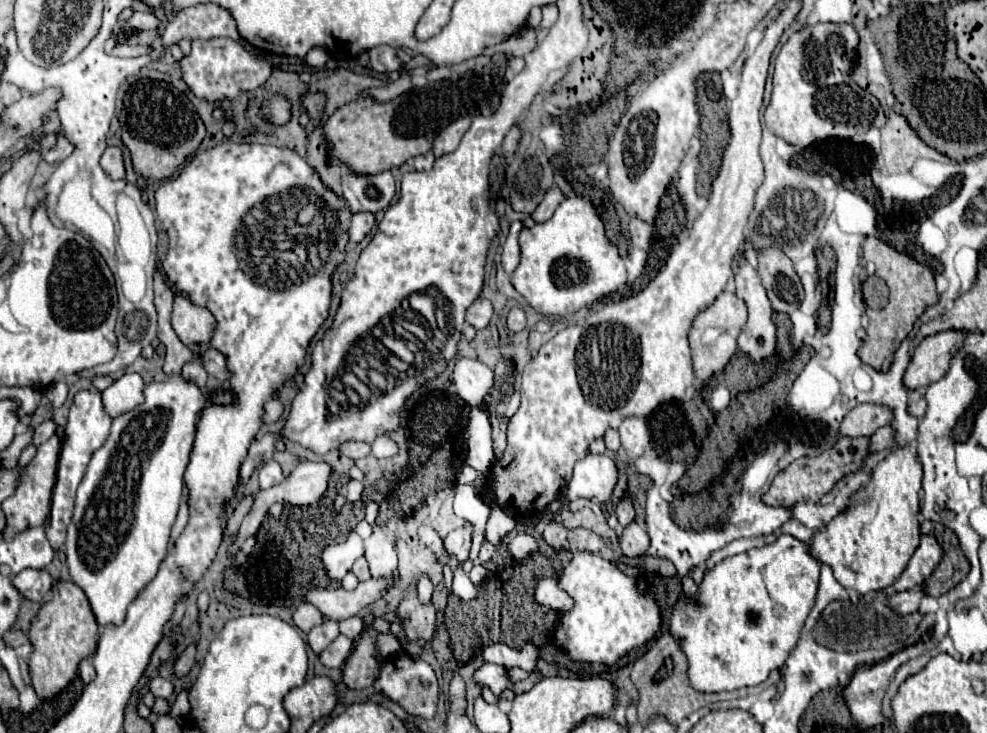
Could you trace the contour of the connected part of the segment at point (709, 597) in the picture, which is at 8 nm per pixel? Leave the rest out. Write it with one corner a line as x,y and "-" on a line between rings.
781,534
775,542
749,552
729,556
705,572
699,584
697,600
683,596
671,612
669,632
687,656
689,684
699,692
723,692
743,686
757,686
767,680
771,670
785,664
789,652
799,640
799,632
815,602
819,582
819,562
807,552
807,544
789,534

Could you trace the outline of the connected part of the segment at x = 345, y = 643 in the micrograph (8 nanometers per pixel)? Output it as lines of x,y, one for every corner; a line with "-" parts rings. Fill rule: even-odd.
337,636
333,640
333,644
329,644
329,648
325,648
325,652
319,654
319,660
327,668
341,668
343,662
347,660
347,656
351,654
351,648
353,648
353,640
351,638

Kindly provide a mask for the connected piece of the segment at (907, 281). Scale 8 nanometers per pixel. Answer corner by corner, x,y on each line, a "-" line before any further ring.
899,254
899,258
901,260
897,260
897,264
895,262
893,264
875,264
875,276
879,276
887,282
889,298
887,298
887,304
883,308
867,308
867,318
869,318
867,336
863,340
863,346
857,352
863,362
867,362
869,366
873,366
877,370
889,368
897,346
913,330
915,320
923,314
923,310
927,306
931,306
939,300
939,294
935,290
933,272
909,256

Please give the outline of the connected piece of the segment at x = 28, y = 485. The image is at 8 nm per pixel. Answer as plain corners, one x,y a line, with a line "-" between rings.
55,434
45,444
41,444
37,448
37,454
33,456
33,460
19,474
17,488
15,488
13,496
9,496
1,504
1,510
3,510
5,518
7,518
7,526
3,530
5,538
13,536
13,532
23,532
25,528
33,528
33,526
43,526
45,524
45,520
49,516
49,510
51,510
51,494
53,494
53,486
55,486
55,472
57,472
59,450
61,450
61,440

